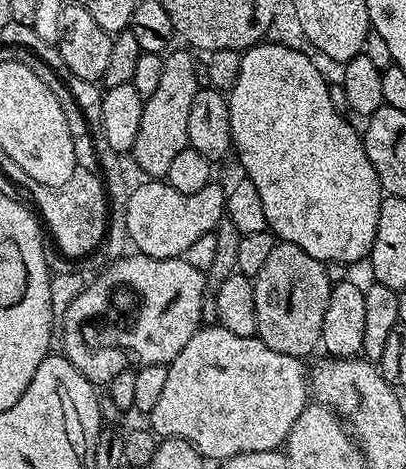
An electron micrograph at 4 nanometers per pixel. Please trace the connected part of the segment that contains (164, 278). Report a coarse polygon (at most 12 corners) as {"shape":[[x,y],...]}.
{"shape":[[132,252],[66,308],[94,384],[167,366],[202,325],[205,271]]}

